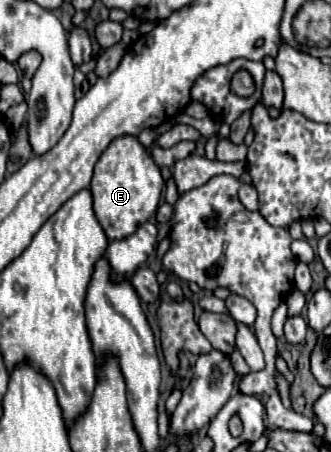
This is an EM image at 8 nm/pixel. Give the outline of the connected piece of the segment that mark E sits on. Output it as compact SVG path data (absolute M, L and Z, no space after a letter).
M124 135L114 139L108 145L108 149L100 155L90 183L94 213L106 237L110 241L128 237L138 229L138 225L146 223L158 209L162 185L164 185L164 179L160 175L158 165L150 157L148 149L142 147L136 137Z

